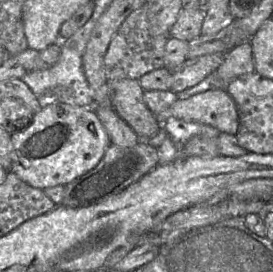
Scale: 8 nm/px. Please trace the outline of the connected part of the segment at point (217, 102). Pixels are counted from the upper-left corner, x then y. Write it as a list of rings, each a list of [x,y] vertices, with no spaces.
[[[210,90],[185,100],[177,100],[155,117],[160,123],[174,117],[209,125],[220,133],[235,136],[239,127],[236,103],[225,90]]]

